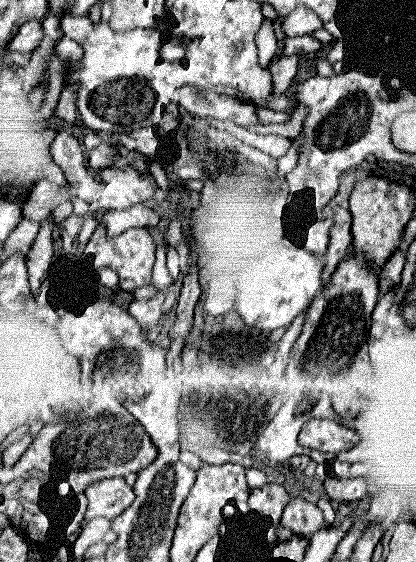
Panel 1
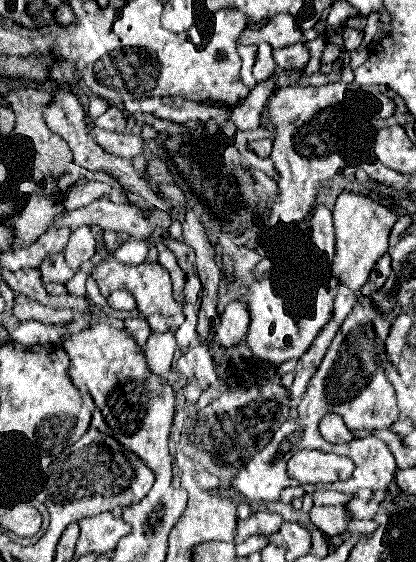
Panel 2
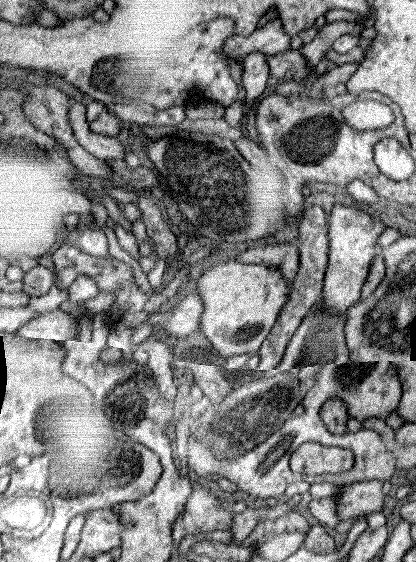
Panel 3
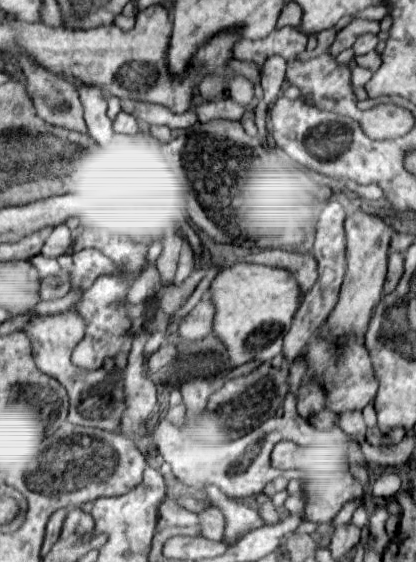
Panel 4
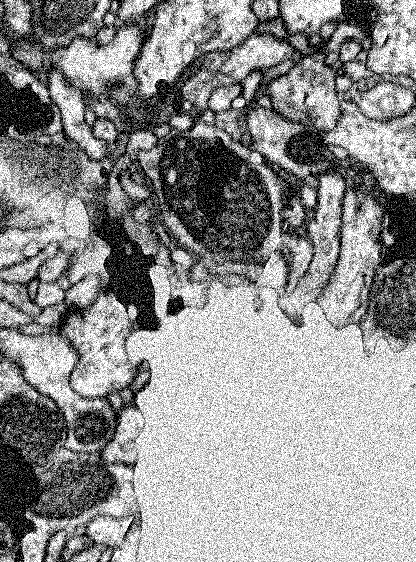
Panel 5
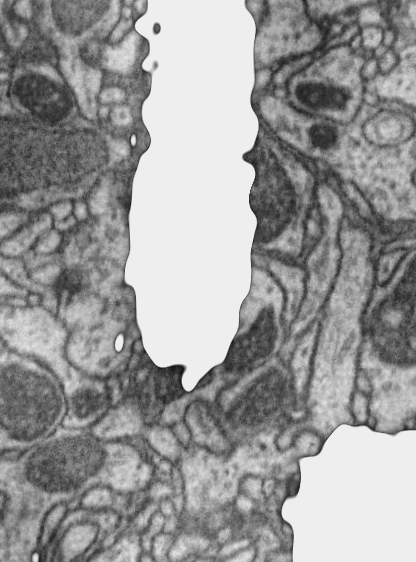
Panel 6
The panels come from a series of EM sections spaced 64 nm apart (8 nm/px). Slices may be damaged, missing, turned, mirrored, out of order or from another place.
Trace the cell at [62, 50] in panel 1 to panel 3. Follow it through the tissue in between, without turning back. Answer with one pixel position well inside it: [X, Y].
[49, 20]

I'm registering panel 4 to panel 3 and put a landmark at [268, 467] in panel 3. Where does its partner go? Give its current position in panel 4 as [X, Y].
[247, 465]

